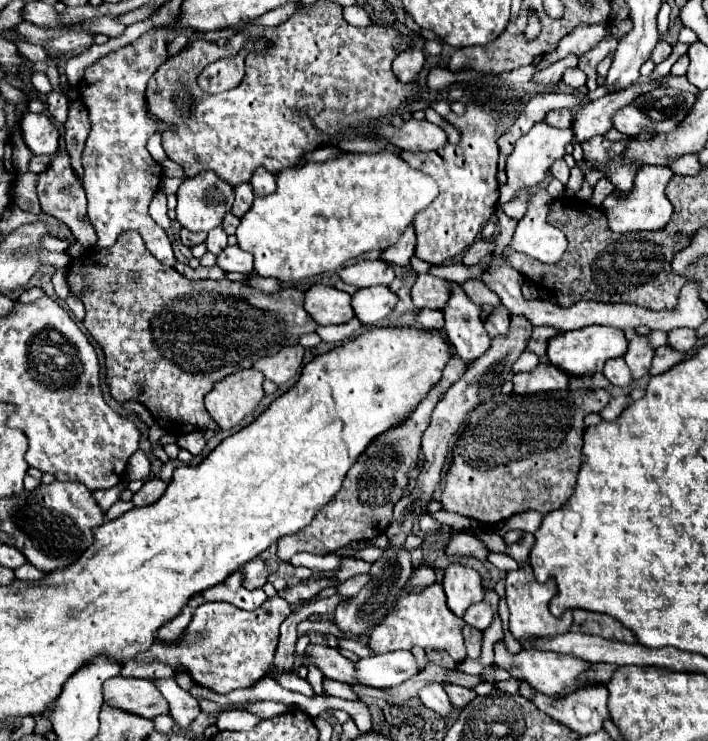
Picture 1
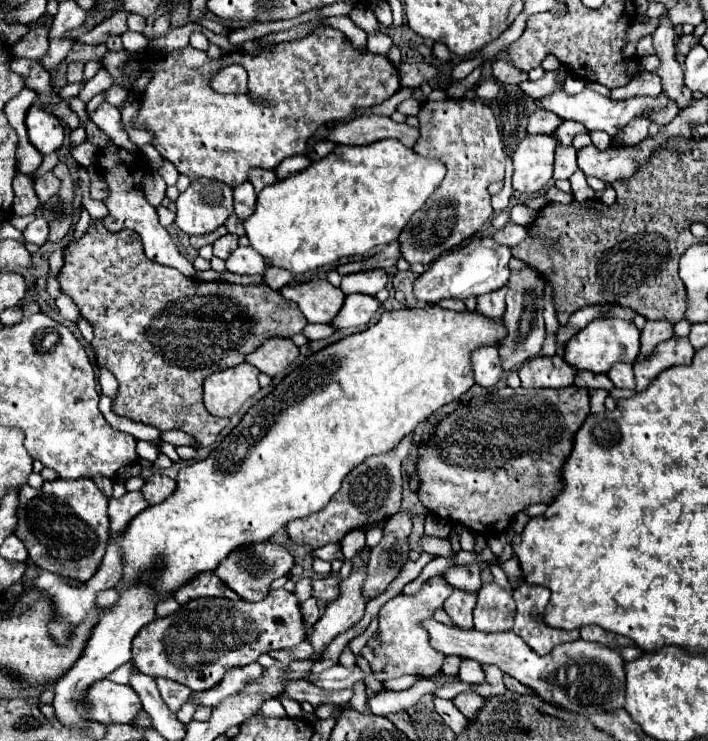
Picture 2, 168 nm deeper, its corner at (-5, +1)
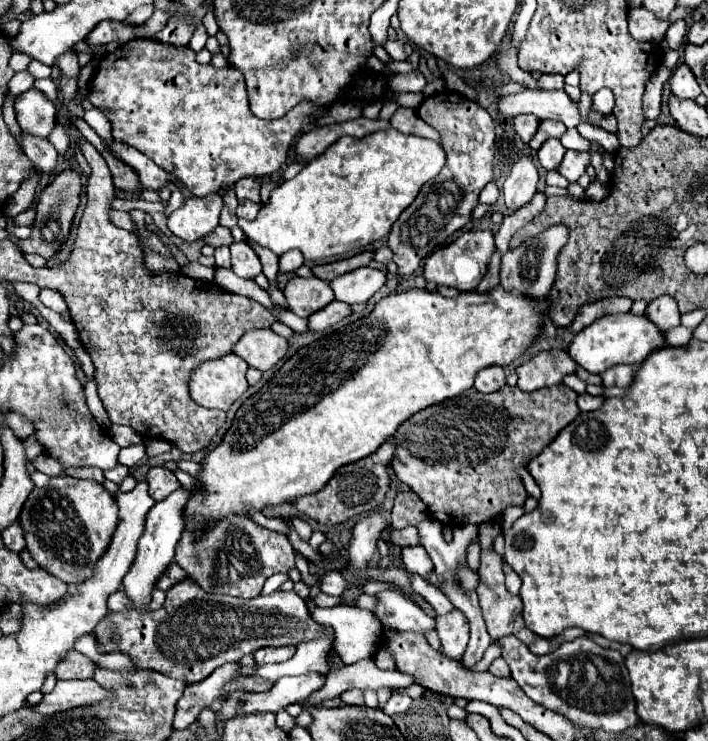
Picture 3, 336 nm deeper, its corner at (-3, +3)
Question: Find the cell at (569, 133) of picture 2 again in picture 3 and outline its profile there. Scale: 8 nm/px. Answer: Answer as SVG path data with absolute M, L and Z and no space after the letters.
M541 121L537 135L529 141L531 151L537 151L537 149L539 149L547 139L551 139L551 137L561 139L565 131L567 131L567 127L565 127L563 123L557 123L557 121Z

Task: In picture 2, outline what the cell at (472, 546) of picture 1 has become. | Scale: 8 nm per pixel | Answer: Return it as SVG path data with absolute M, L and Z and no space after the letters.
M423 535L421 541L419 541L419 547L421 547L421 551L431 553L431 555L441 555L441 557L447 557L447 559L453 559L455 557L453 551L451 551L451 543L447 539Z

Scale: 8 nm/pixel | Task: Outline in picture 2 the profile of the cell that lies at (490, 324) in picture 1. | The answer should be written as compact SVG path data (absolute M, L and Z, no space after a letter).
M501 287L493 293L485 293L485 295L479 295L477 297L477 309L479 313L491 317L491 319L497 319L503 315L503 309L505 309L505 293L507 293L507 287Z

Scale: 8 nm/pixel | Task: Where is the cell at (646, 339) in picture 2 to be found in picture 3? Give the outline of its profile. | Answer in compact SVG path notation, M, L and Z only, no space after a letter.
M665 295L665 297L655 299L653 303L649 303L645 315L649 317L651 323L655 323L659 327L659 331L667 333L667 331L671 331L673 327L679 325L679 315L681 313L677 309L675 299L671 299L671 297Z

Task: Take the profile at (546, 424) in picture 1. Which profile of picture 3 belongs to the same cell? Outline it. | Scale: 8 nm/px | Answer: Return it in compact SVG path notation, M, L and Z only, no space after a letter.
M509 385L501 387L501 391L487 395L469 391L443 403L431 405L405 421L393 435L397 451L391 465L397 479L409 485L411 491L419 495L419 499L427 505L431 517L439 523L451 527L459 525L459 521L475 525L495 523L507 507L523 507L527 499L527 491L517 469L527 469L529 461L537 457L543 447L549 445L555 435L577 415L577 393L567 385L553 385L533 393L525 393L519 387Z

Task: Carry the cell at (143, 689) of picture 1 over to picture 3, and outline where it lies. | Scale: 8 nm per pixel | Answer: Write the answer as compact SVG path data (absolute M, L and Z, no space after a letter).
M71 679L71 681L57 681L55 689L49 695L43 695L43 701L33 709L43 715L53 715L75 707L103 703L105 699L113 699L113 691L105 691L105 687L101 687L97 681Z

